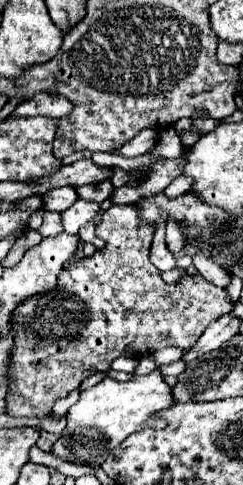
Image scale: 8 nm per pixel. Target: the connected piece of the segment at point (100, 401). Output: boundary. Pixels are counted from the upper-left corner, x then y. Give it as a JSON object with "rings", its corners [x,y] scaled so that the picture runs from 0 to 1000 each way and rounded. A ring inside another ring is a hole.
{"rings":[[[650,759],[626,763],[617,771],[551,775],[519,788],[428,779],[370,804],[346,804],[329,812],[329,825],[288,841],[272,858],[280,874],[247,907],[222,915],[214,936],[313,957],[395,965],[535,895],[593,882],[675,882],[691,870],[642,862],[642,849],[700,841],[716,833],[724,829],[708,821],[708,800],[675,788],[675,775],[658,771]]]}

